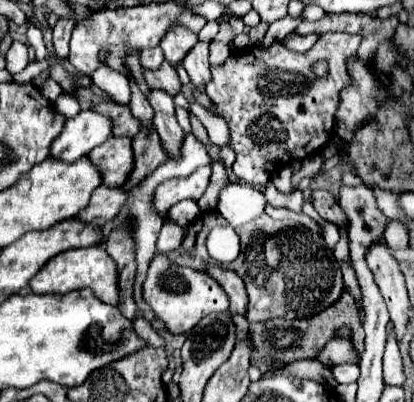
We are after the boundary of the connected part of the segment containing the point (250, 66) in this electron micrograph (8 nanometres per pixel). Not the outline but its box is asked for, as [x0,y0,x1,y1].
[204,32,362,184]

